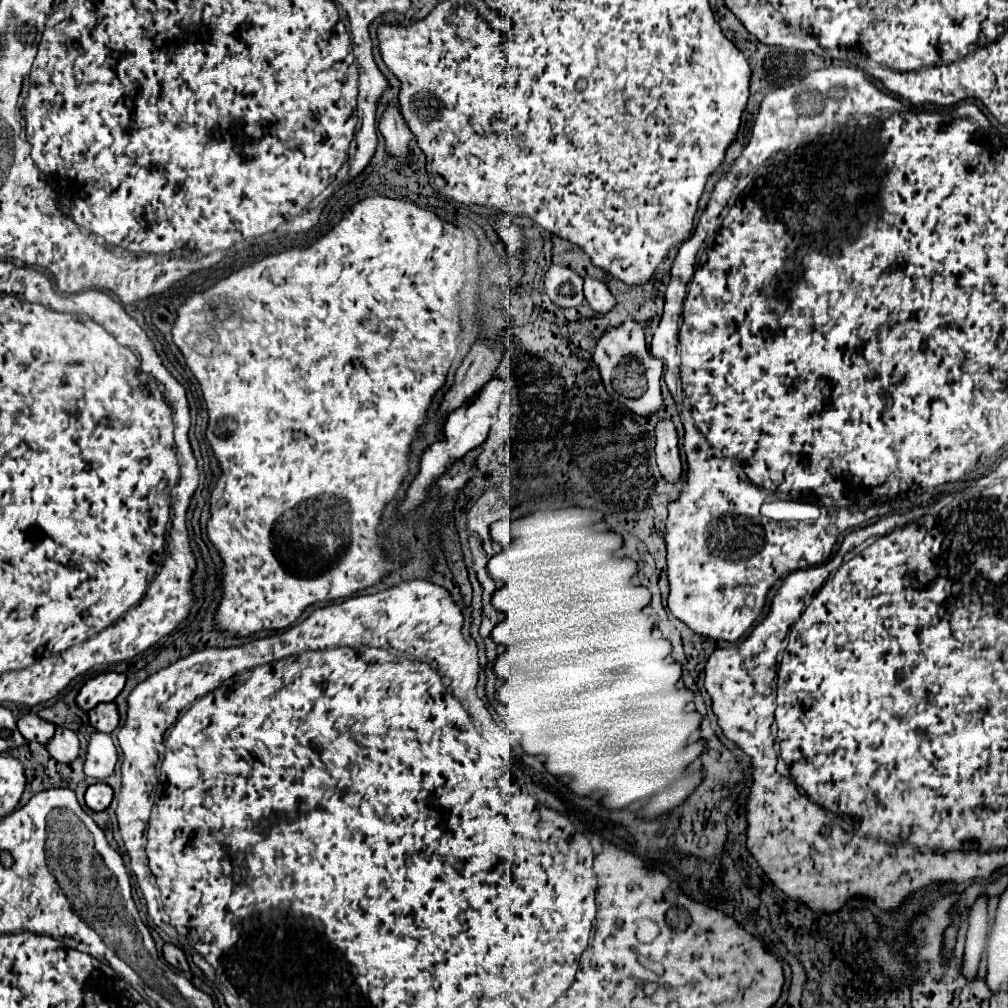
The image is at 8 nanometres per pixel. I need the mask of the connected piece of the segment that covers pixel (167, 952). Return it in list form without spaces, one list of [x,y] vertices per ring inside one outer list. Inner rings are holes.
[[[166,943],[164,947],[162,947],[162,955],[164,955],[164,959],[172,965],[172,967],[176,967],[178,971],[188,971],[188,963],[186,963],[186,957],[184,957],[184,953],[176,947],[176,945],[172,945],[172,943]]]

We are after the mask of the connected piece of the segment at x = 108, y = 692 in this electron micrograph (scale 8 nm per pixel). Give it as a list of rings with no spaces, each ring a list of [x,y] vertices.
[[[100,673],[92,679],[88,679],[78,695],[76,695],[76,703],[80,709],[90,711],[92,707],[96,707],[98,703],[108,703],[114,701],[116,695],[122,691],[126,683],[126,675],[124,673]]]

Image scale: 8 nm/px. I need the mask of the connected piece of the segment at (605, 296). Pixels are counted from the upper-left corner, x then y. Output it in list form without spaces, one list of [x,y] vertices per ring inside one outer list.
[[[584,277],[584,295],[586,295],[586,301],[590,303],[590,307],[602,315],[608,313],[616,303],[614,295],[608,291],[608,287],[602,281],[592,279],[592,277]]]

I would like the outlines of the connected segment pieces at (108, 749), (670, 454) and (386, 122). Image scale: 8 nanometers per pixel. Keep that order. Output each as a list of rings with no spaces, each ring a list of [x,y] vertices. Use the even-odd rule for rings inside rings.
[[[92,733],[88,749],[86,749],[86,761],[84,761],[84,773],[102,781],[104,777],[110,777],[114,773],[114,765],[118,761],[116,747],[112,743],[112,737],[108,733]]]
[[[660,419],[656,423],[656,463],[664,479],[676,483],[682,475],[682,461],[678,453],[678,433],[670,419]]]
[[[386,105],[380,123],[380,133],[386,139],[386,151],[394,157],[406,157],[408,155],[408,141],[412,139],[412,131],[408,129],[406,119],[402,117],[400,109],[396,105]]]

